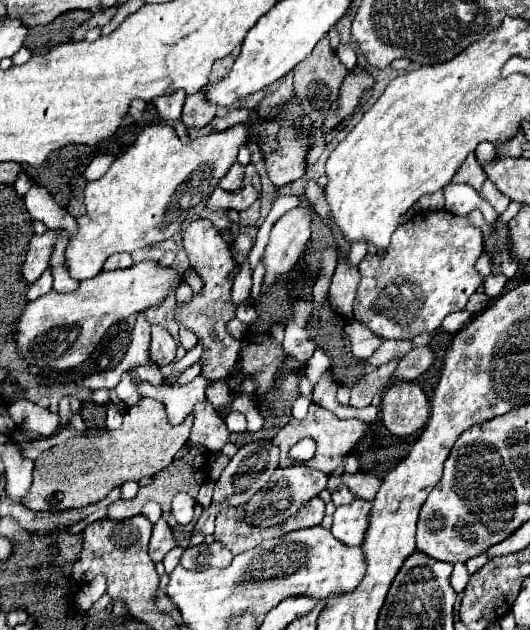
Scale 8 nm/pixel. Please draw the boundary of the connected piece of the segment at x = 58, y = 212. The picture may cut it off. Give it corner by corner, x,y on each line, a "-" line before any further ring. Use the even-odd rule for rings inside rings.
32,184
32,188
24,196
24,204
32,220
40,220
48,229
60,228
60,230
66,230
70,236
74,236
76,220
70,216
66,208
56,204
44,186

